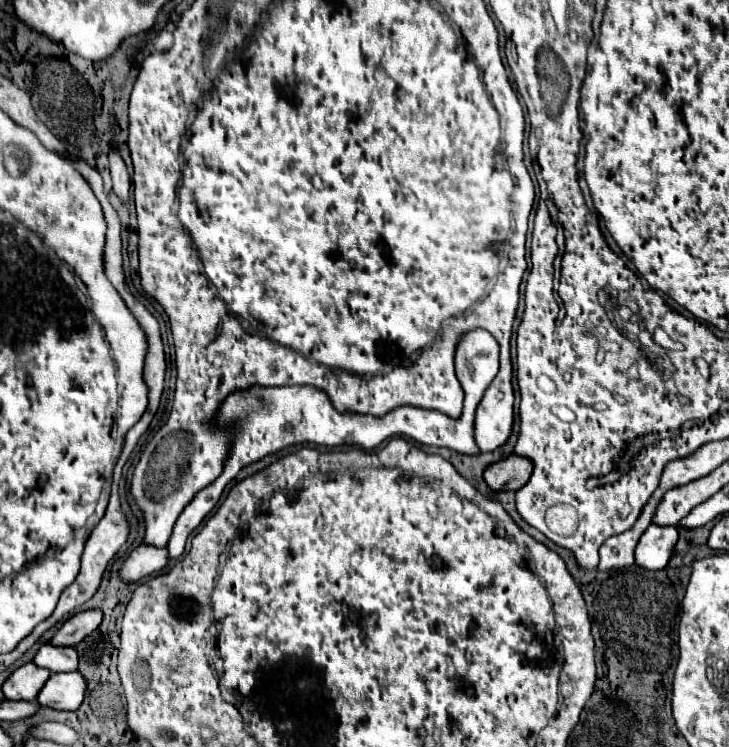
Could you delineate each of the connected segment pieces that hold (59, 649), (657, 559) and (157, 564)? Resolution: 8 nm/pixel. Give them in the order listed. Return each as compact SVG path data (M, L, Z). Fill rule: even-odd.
M44 644L38 654L34 656L34 664L40 668L50 670L52 674L58 672L72 672L78 666L78 654L74 648L68 646L50 646Z
M648 526L648 530L642 534L636 552L634 552L634 560L640 568L644 570L662 570L666 568L674 544L678 540L678 530L674 526Z
M138 546L120 566L120 580L126 584L138 582L144 576L150 576L156 570L162 570L168 564L168 552L166 548L156 546Z

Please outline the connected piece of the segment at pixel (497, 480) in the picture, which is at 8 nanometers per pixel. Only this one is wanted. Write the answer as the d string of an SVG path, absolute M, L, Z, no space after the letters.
M508 456L500 462L494 462L484 470L484 480L494 492L502 490L520 490L532 474L530 460L522 456Z

